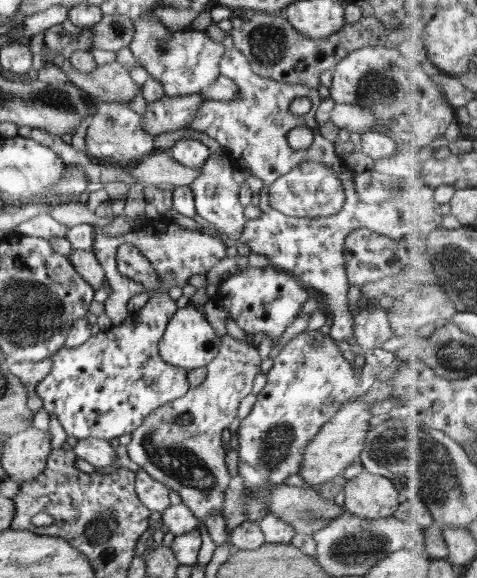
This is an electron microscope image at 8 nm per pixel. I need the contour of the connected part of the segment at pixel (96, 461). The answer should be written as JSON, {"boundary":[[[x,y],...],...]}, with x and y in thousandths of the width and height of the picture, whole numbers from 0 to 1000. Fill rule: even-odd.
{"boundary":[[[212,758],[164,761],[153,782],[168,803],[189,811],[231,806],[243,796],[243,779],[231,763]]]}

